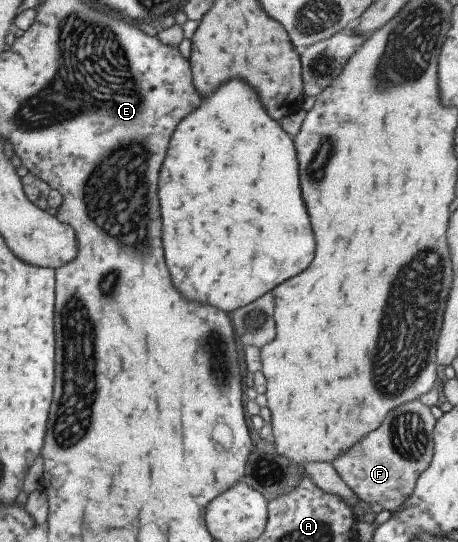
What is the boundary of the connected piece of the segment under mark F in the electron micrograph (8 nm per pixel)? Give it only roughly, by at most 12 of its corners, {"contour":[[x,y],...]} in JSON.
{"contour":[[419,399],[387,412],[331,466],[358,500],[394,511],[432,459]]}

